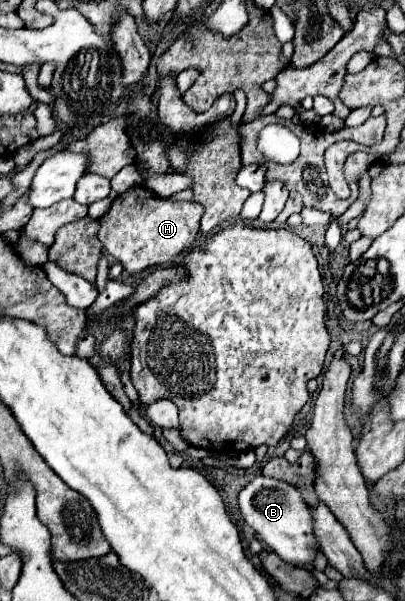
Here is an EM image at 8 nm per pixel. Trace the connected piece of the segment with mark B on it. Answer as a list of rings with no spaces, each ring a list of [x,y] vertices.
[[[258,475],[240,491],[238,503],[240,503],[240,513],[242,513],[244,521],[256,533],[260,533],[264,543],[270,545],[272,551],[284,563],[298,565],[298,567],[314,563],[314,559],[320,551],[320,543],[312,531],[312,527],[314,527],[312,525],[312,509],[308,507],[302,493],[294,485],[274,479],[274,477]]]

